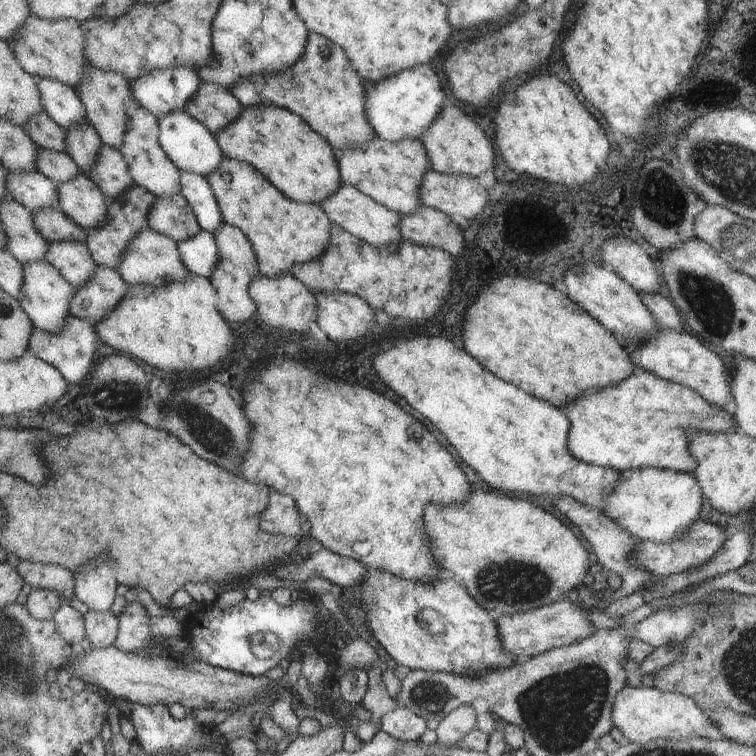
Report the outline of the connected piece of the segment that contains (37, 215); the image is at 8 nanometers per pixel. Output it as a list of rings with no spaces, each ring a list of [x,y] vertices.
[[[53,206],[33,211],[34,225],[43,238],[50,242],[80,240],[86,242],[86,231],[59,208]]]

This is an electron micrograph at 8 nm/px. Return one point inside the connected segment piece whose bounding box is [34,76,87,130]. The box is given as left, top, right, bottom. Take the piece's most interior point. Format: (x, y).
(61, 101)

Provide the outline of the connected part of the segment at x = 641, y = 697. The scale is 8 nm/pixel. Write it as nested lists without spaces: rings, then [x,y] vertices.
[[[625,684],[615,695],[611,710],[612,726],[629,742],[643,744],[655,739],[685,740],[690,737],[723,739],[704,712],[689,697],[677,693]]]

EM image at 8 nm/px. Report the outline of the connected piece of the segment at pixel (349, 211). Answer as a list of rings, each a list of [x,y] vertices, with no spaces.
[[[343,183],[335,195],[325,198],[320,205],[333,223],[341,225],[347,232],[353,233],[353,236],[359,237],[369,244],[389,246],[389,244],[406,241],[401,233],[401,214],[379,204],[373,200],[373,197],[359,192],[353,185]]]

